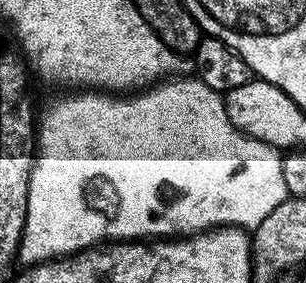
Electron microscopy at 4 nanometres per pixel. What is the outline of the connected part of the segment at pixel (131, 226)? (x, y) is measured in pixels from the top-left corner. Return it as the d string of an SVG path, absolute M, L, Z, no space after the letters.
M191 78L192 80L168 80L165 84L160 84L157 88L152 88L149 92L140 92L137 96L132 96L127 100L126 97L107 96L104 92L80 92L77 96L64 96L61 100L56 100L48 108L48 113L43 113L42 119L38 124L38 147L36 149L36 161L34 162L34 170L30 174L30 202L28 203L28 213L26 214L26 230L24 237L20 243L19 263L24 266L35 266L50 260L58 260L67 258L75 253L83 252L89 248L95 248L103 245L105 242L144 242L149 238L191 238L197 232L207 232L214 228L230 227L243 228L245 230L254 230L262 222L262 218L266 218L266 214L270 214L270 210L274 210L281 202L289 199L286 190L286 178L282 176L282 162L284 156L281 149L272 148L266 142L255 140L252 136L247 136L245 132L237 130L230 118L226 114L226 106L224 105L224 96L219 92L210 90L210 86L203 84L199 78Z

